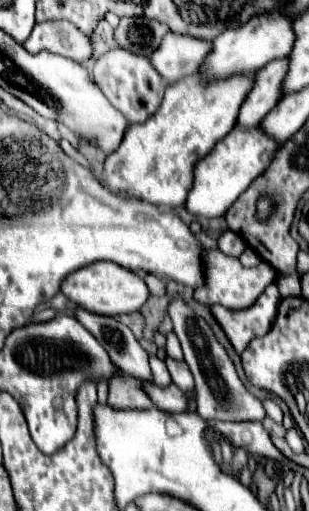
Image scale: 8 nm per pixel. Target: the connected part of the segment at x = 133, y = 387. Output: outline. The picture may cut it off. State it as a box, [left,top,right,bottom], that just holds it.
[108,375,152,409]

